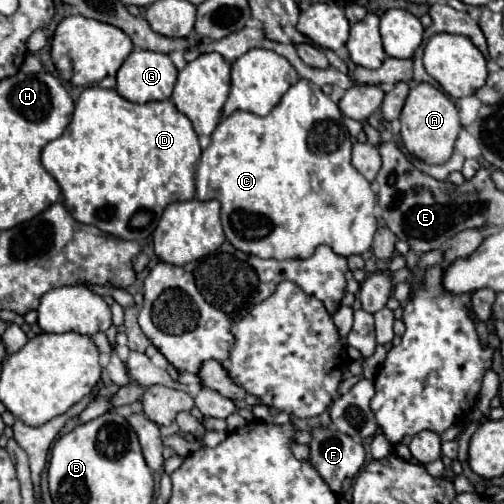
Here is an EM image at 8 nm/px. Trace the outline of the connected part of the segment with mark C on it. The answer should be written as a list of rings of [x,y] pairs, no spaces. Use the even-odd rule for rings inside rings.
[[[300,80],[298,84],[288,88],[288,92],[282,96],[282,100],[274,106],[274,110],[268,116],[256,116],[250,112],[234,112],[232,116],[224,118],[216,126],[216,130],[212,134],[212,144],[206,148],[206,152],[202,152],[202,158],[196,166],[195,198],[200,201],[216,199],[220,202],[224,234],[232,246],[236,246],[238,250],[242,250],[246,254],[256,254],[260,258],[280,258],[280,260],[310,258],[314,254],[316,246],[322,246],[322,244],[330,246],[338,256],[344,256],[344,258],[352,256],[352,254],[364,254],[372,246],[372,238],[376,232],[376,216],[374,216],[376,198],[372,194],[370,182],[352,166],[350,152],[352,152],[352,142],[350,142],[348,128],[342,126],[342,112],[338,108],[338,104],[334,104],[322,90],[312,90],[306,80]],[[316,124],[318,124],[318,142],[308,142],[308,136],[316,128]]]

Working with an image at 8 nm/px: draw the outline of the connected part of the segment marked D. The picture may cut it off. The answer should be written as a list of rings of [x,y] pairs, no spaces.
[[[90,86],[76,100],[72,122],[64,134],[44,148],[42,166],[60,184],[64,206],[74,220],[92,224],[116,238],[128,238],[144,244],[150,240],[160,214],[170,202],[184,202],[194,198],[194,166],[198,158],[198,134],[194,132],[192,122],[188,122],[188,118],[176,110],[174,102],[162,100],[140,106],[124,100],[116,90]]]

